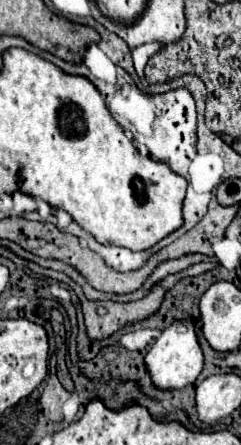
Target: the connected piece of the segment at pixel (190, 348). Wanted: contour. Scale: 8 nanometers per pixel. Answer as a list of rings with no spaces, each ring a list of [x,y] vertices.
[[[174,322],[172,326],[164,328],[162,334],[156,338],[154,346],[150,348],[150,352],[146,354],[144,364],[152,378],[152,384],[160,390],[180,390],[188,384],[194,384],[194,380],[202,372],[202,364],[204,364],[204,356],[202,356],[202,348],[200,348],[196,332],[194,332],[194,324],[192,322]]]

